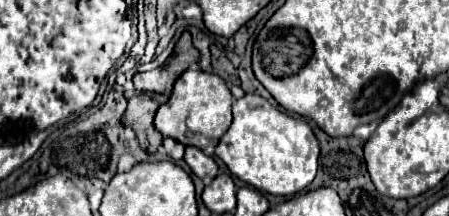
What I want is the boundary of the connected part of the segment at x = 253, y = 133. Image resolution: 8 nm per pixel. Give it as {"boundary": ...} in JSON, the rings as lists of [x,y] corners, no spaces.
{"boundary":[[[245,94],[233,102],[233,124],[219,140],[215,154],[227,164],[233,176],[249,186],[275,196],[293,196],[315,178],[319,142],[307,122],[283,114],[257,94]]]}

